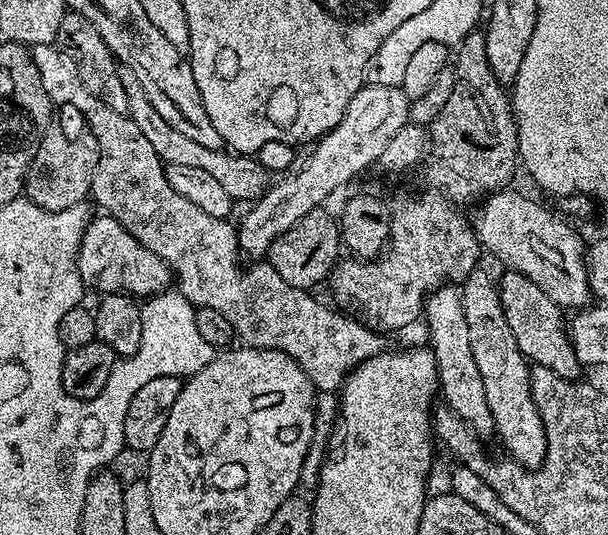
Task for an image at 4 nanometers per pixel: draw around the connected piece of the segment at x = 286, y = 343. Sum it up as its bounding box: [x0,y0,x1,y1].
[32,44,383,393]

